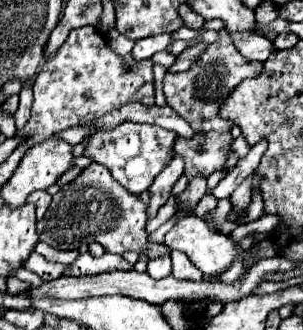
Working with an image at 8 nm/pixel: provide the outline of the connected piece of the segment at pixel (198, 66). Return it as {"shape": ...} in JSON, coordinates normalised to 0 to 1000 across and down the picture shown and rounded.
{"shape":[[[736,88],[723,94],[723,118],[670,155],[663,173],[630,197],[624,215],[564,227],[551,221],[538,252],[545,252],[545,306],[558,324],[571,324],[630,385],[637,385],[637,415],[604,421],[584,415],[571,458],[578,470],[604,476],[611,488],[611,536],[690,536],[710,518],[743,512],[743,476],[762,452],[762,373],[749,361],[723,355],[723,330],[749,288],[802,245],[822,233],[848,233],[868,215],[868,191],[848,185],[815,185],[769,136],[769,118],[756,100]]]}

